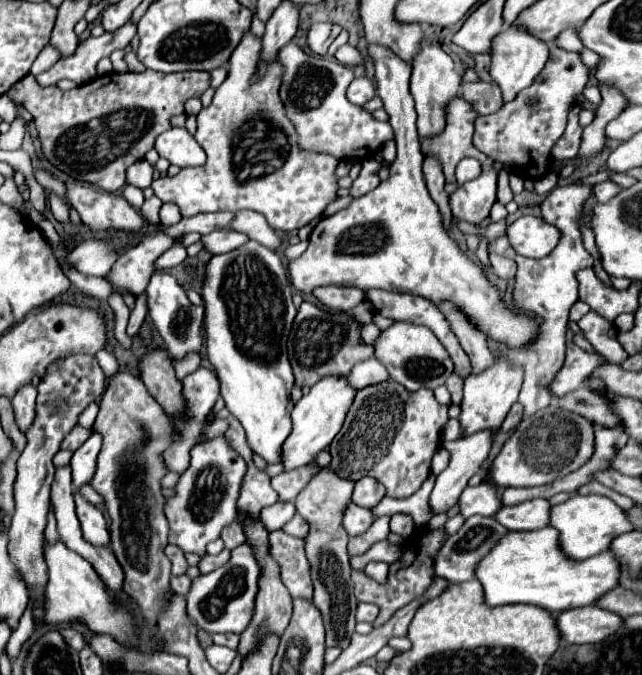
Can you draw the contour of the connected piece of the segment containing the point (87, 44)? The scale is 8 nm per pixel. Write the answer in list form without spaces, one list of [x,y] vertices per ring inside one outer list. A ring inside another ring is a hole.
[[[128,21],[122,29],[114,33],[104,33],[102,37],[88,37],[78,45],[78,49],[72,55],[62,57],[46,73],[40,73],[36,81],[44,87],[56,85],[60,79],[72,79],[78,85],[88,83],[96,79],[98,61],[102,57],[110,57],[110,53],[116,49],[124,49],[134,35],[136,35],[136,25]]]

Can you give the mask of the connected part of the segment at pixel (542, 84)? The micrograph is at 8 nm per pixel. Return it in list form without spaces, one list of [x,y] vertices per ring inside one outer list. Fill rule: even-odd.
[[[552,45],[548,63],[530,87],[522,89],[516,99],[512,103],[506,103],[498,113],[476,119],[474,147],[498,163],[510,165],[512,171],[522,177],[542,177],[544,173],[548,173],[552,161],[550,151],[564,133],[568,111],[576,105],[578,95],[582,95],[586,83],[588,67],[580,61],[580,55]],[[530,99],[536,99],[538,103],[528,105]]]

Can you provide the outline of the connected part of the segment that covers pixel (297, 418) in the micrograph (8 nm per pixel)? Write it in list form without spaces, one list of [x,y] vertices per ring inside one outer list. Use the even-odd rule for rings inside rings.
[[[326,377],[320,383],[316,383],[308,395],[304,395],[292,409],[292,433],[284,441],[282,451],[282,467],[284,471],[292,471],[298,467],[304,467],[314,461],[314,457],[324,451],[336,433],[342,429],[344,417],[354,401],[356,391],[348,385],[346,377]]]

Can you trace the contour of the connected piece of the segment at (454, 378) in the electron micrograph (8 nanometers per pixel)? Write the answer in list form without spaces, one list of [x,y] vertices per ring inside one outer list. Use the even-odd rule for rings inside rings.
[[[450,375],[448,379],[446,379],[446,389],[450,391],[450,397],[452,397],[452,405],[460,405],[463,397],[463,384],[462,377],[458,377],[458,375]]]

